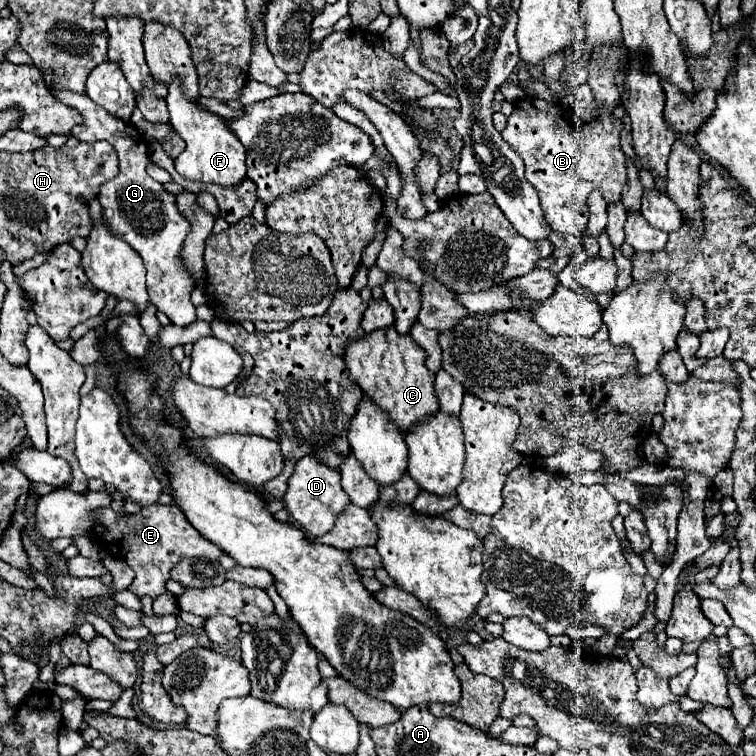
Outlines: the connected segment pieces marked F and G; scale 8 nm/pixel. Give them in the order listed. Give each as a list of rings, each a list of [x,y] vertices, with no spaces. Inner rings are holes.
[[[174,80],[168,86],[168,96],[166,96],[168,112],[170,112],[170,124],[178,132],[178,136],[186,142],[186,150],[174,160],[176,172],[190,180],[190,182],[200,182],[200,184],[218,184],[218,186],[238,186],[246,178],[246,150],[242,142],[228,130],[226,120],[204,112],[198,108],[194,100],[184,98],[180,82]]]
[[[46,70],[44,82],[50,90],[50,94],[72,108],[76,108],[82,114],[82,124],[72,128],[72,136],[78,140],[106,140],[114,146],[118,160],[120,160],[120,172],[116,178],[104,182],[98,192],[98,200],[104,210],[104,222],[108,222],[108,228],[112,234],[128,242],[146,262],[148,270],[148,294],[150,302],[164,312],[172,324],[176,326],[188,326],[190,322],[196,322],[196,308],[190,302],[190,292],[194,288],[194,282],[188,278],[188,274],[180,266],[180,246],[190,230],[190,224],[180,216],[176,208],[176,198],[164,190],[164,186],[156,180],[152,180],[146,172],[150,158],[148,158],[148,146],[146,140],[138,134],[138,130],[130,122],[122,122],[114,116],[110,116],[106,110],[96,106],[86,94],[80,92],[68,92],[68,90],[56,90],[52,86],[52,70]]]

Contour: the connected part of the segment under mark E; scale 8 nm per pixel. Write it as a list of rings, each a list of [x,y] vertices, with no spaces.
[[[154,504],[142,508],[138,514],[122,514],[122,516],[116,514],[112,508],[104,508],[94,518],[92,538],[110,556],[124,560],[136,572],[128,590],[138,598],[150,596],[152,600],[156,600],[162,594],[170,594],[166,590],[166,582],[170,580],[170,570],[176,564],[180,564],[182,558],[192,556],[192,558],[220,560],[224,554],[216,544],[200,536],[200,532],[188,522],[184,512],[176,504],[172,506]]]

